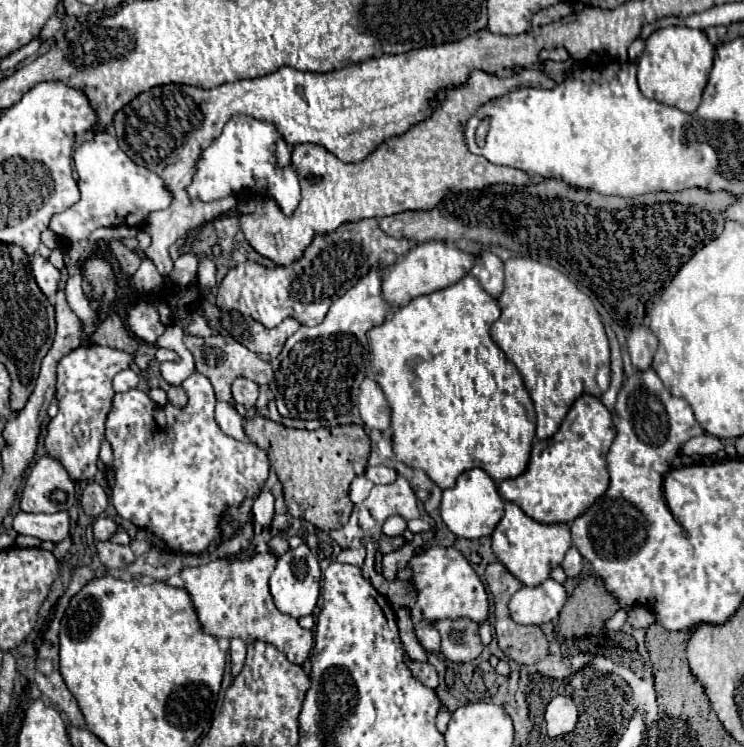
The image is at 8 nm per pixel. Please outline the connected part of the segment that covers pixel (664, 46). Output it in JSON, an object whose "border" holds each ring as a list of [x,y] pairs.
{"border":[[[664,27],[654,31],[646,39],[644,53],[638,61],[638,85],[640,91],[658,103],[676,107],[686,113],[694,113],[702,101],[702,91],[712,69],[714,45],[706,33],[688,27]]]}

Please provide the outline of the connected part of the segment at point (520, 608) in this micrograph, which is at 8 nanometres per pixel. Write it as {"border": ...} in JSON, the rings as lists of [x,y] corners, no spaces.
{"border":[[[546,579],[538,587],[522,587],[510,599],[510,615],[520,625],[544,625],[558,619],[566,603],[566,591],[554,579]]]}

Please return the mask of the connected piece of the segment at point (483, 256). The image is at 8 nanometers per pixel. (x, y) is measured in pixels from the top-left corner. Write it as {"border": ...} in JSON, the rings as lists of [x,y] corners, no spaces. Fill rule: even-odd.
{"border":[[[490,251],[478,253],[470,275],[478,279],[478,283],[488,295],[492,295],[494,299],[500,297],[504,287],[504,263],[494,253]]]}

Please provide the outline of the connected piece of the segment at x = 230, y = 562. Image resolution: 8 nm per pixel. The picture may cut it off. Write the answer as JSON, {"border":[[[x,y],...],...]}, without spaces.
{"border":[[[256,553],[246,561],[240,561],[236,557],[222,557],[198,567],[184,567],[180,571],[180,577],[186,583],[186,591],[206,633],[228,639],[240,637],[244,643],[266,641],[278,647],[292,663],[302,665],[314,647],[314,637],[308,629],[300,627],[296,619],[280,613],[274,607],[272,595],[268,591],[268,579],[274,567],[274,553]]]}

